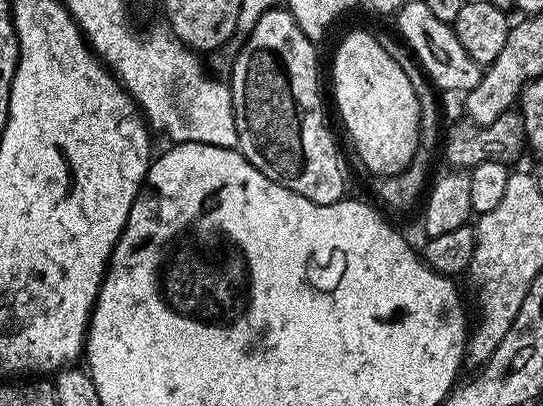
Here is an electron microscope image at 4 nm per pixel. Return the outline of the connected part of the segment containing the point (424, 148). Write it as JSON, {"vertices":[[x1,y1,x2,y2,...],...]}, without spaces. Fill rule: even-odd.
{"vertices":[[399,40,384,41,384,50,391,55,398,63,398,67,402,67,406,71,406,79,410,79,410,87,414,87,414,91,418,95,418,103,420,104,420,145,416,149,416,154,411,165,404,169,398,175,393,177,382,177,373,180,372,189,376,192,376,197,388,209,408,209,416,200,421,200,422,194,426,189,428,177,428,160,432,157,432,148,437,148,438,137,436,141,436,97,433,86,430,84,430,78,427,73,420,67,419,61,412,56,411,52],[424,180,425,185,424,185],[421,192,421,193,420,193],[420,197,420,198,419,198]]}

